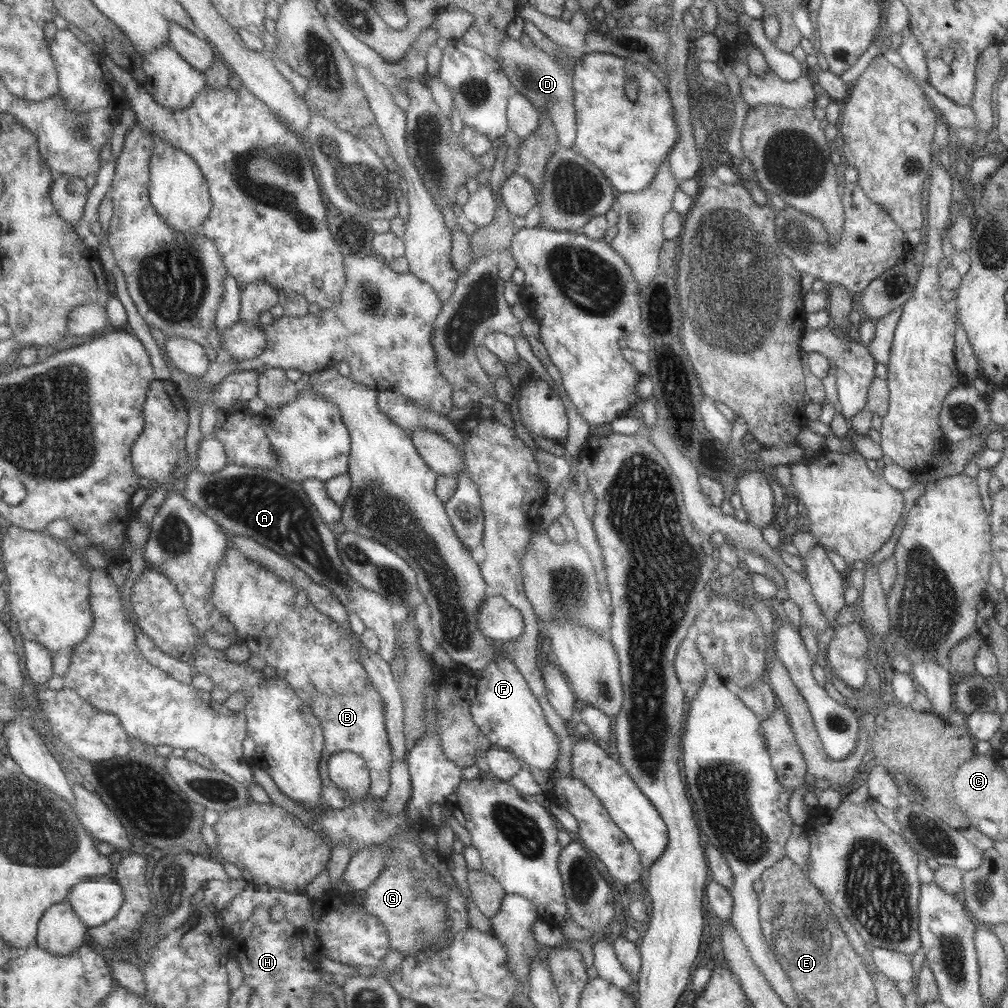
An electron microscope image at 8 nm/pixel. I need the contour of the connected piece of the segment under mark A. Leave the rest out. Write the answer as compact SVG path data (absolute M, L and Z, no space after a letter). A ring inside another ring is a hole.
M198 462L193 466L191 476L187 476L185 480L183 494L189 501L203 509L205 514L216 519L229 534L235 533L257 540L262 546L267 546L279 555L291 559L295 566L313 577L313 581L332 590L333 594L339 598L349 612L359 614L359 618L364 620L367 628L377 633L380 638L380 655L387 662L395 659L397 625L395 625L395 618L391 616L393 603L381 593L365 588L349 572L340 556L339 536L335 536L331 526L325 522L323 516L309 498L307 491L305 491L302 481L291 480L282 475L279 470L239 466L231 463L225 466L223 470L215 472L215 474L207 474L201 470Z

